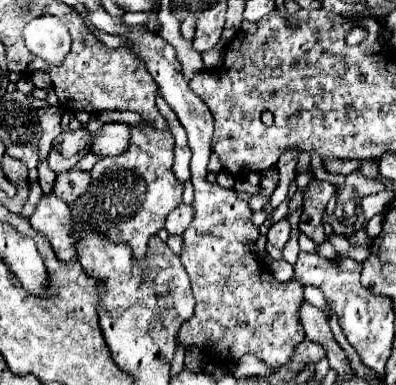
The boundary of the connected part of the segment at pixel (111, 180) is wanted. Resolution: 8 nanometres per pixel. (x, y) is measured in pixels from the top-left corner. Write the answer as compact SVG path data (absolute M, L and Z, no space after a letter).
M129 126L131 128L131 140L129 148L115 156L115 158L101 158L91 174L91 184L87 192L81 196L81 204L87 210L91 222L91 228L111 238L115 244L127 244L133 250L133 258L141 260L147 252L147 240L157 234L165 226L165 218L171 210L175 210L183 202L183 184L175 178L171 164L173 164L173 136L169 130L157 130L151 126Z

